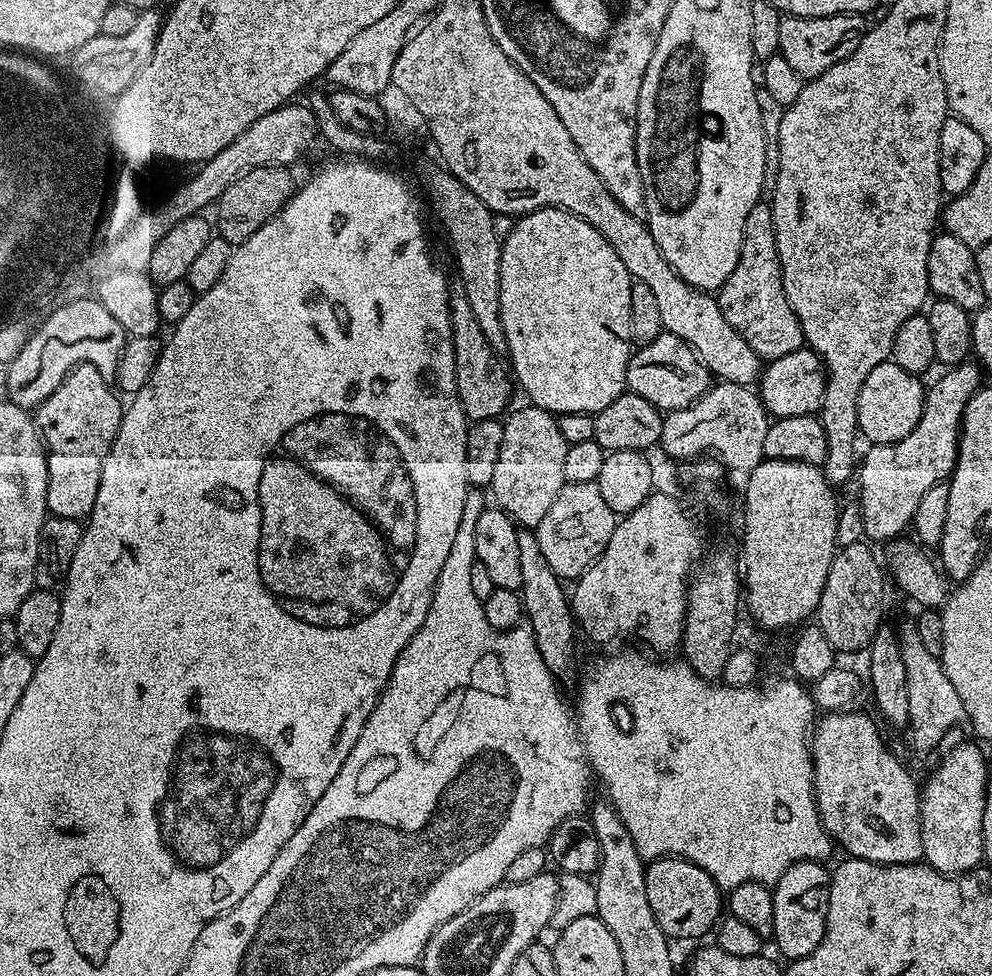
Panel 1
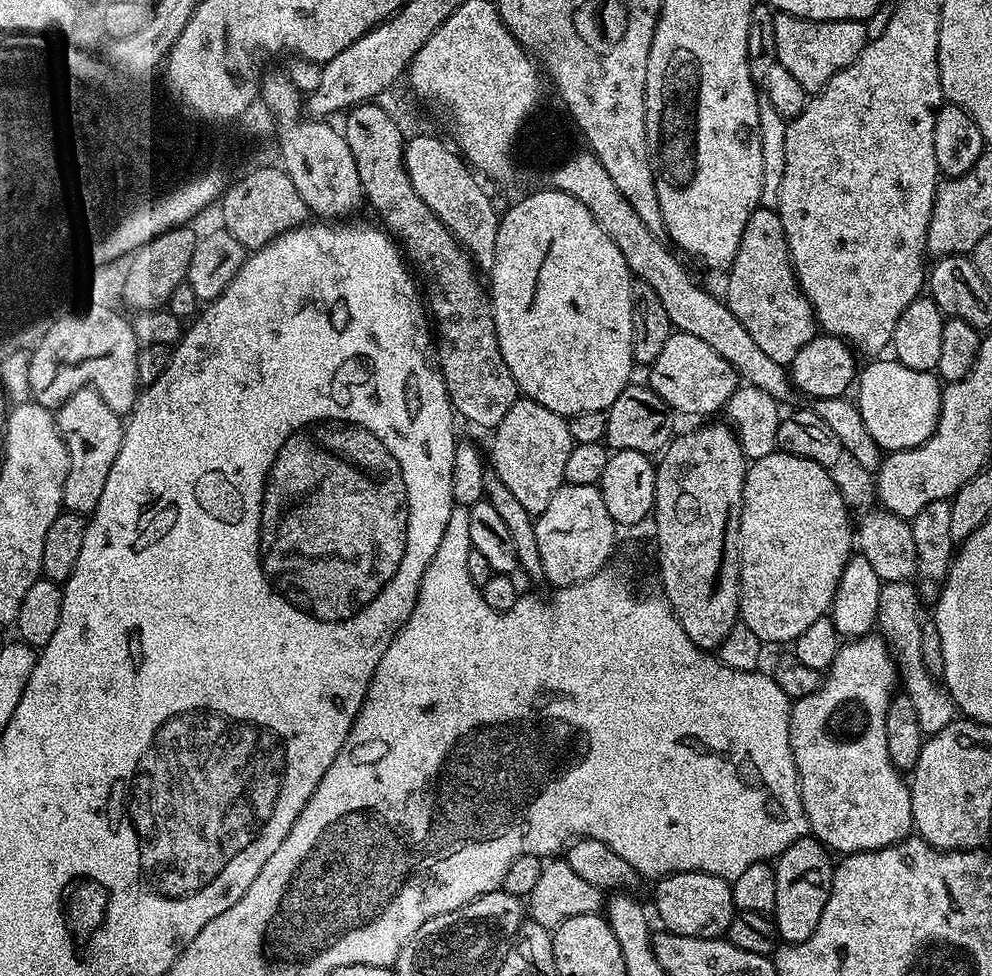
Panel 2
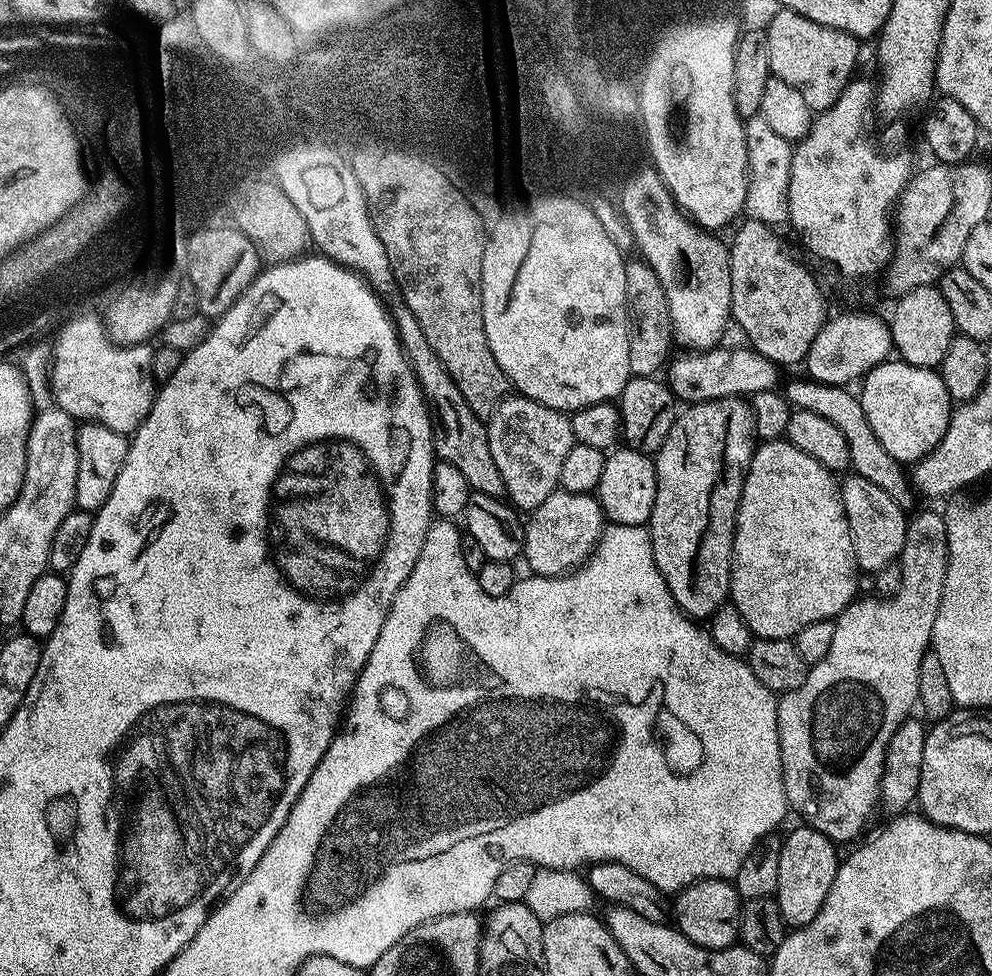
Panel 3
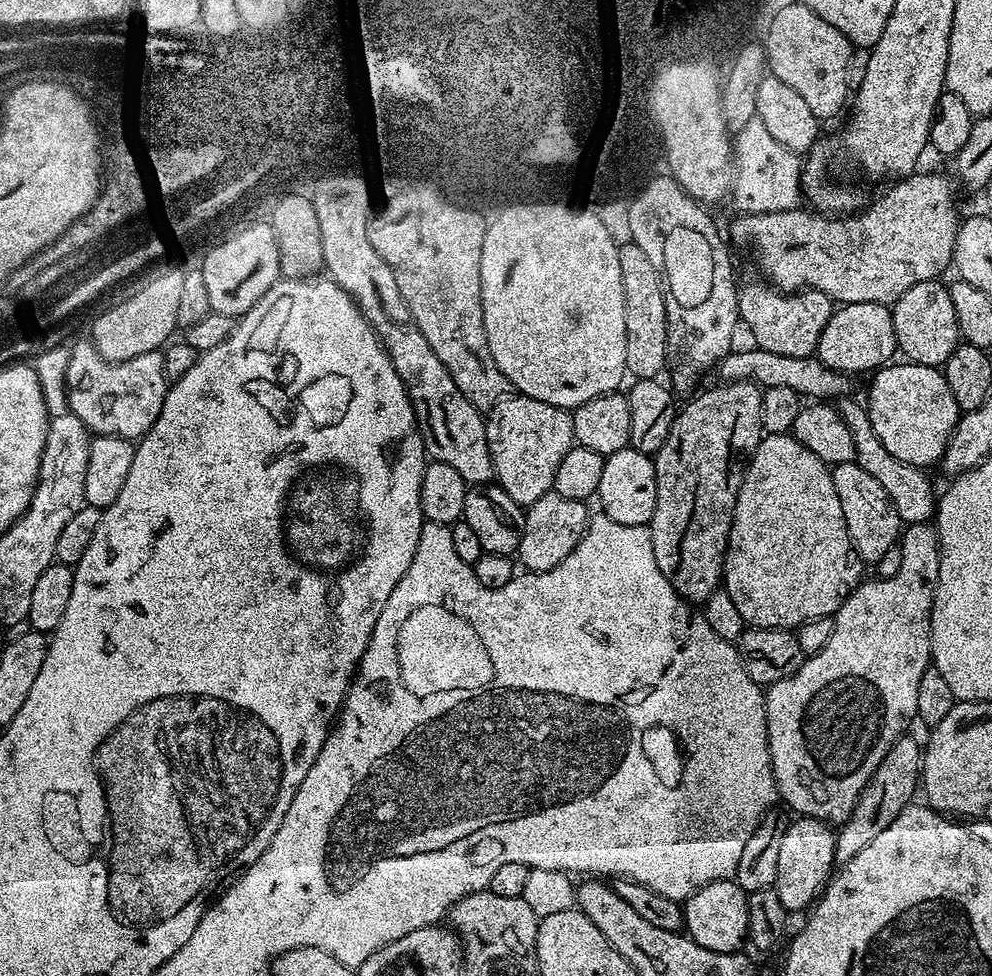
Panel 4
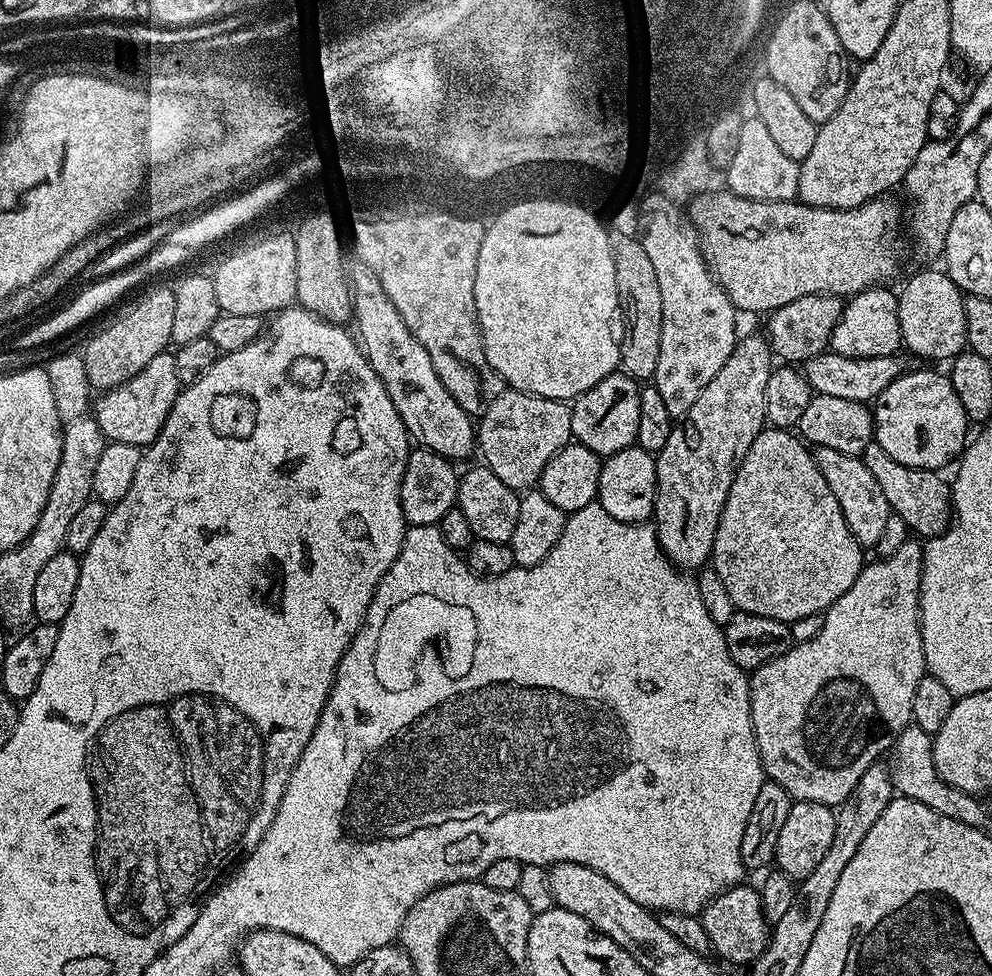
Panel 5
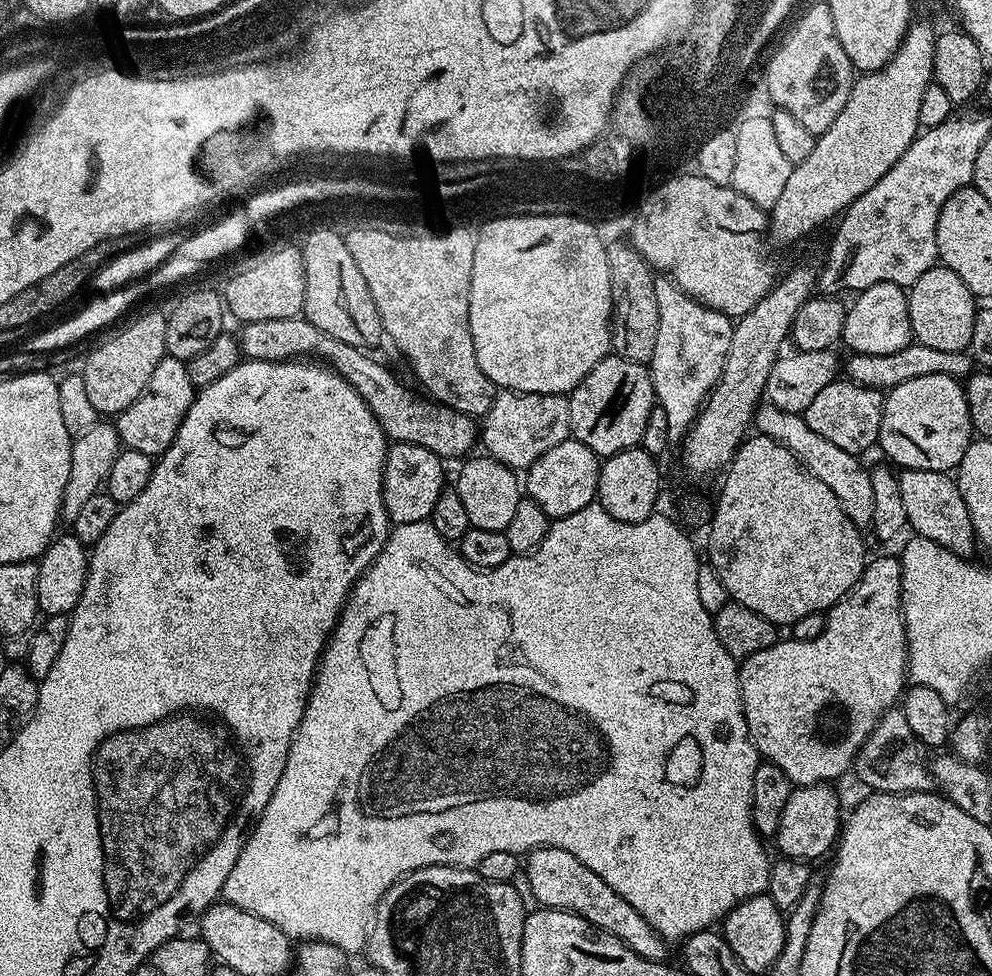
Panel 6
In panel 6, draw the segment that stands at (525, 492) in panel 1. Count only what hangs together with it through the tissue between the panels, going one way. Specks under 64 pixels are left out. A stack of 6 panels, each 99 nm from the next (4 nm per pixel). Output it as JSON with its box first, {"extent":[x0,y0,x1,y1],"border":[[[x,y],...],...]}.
{"extent":[482,391,570,470],"border":[[[497,391],[490,410],[482,417],[482,448],[487,455],[513,470],[527,470],[550,446],[569,439],[570,406],[564,394]]]}

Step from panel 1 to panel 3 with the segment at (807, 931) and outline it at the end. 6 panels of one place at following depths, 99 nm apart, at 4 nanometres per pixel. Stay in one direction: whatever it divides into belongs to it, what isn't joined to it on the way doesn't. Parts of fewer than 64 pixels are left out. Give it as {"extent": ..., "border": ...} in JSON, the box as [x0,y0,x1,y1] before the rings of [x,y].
{"extent":[775,826,838,929],"border":[[[799,826],[783,837],[778,858],[778,886],[775,901],[789,929],[801,928],[814,922],[814,914],[822,910],[838,867],[837,845],[826,834],[807,826]]]}

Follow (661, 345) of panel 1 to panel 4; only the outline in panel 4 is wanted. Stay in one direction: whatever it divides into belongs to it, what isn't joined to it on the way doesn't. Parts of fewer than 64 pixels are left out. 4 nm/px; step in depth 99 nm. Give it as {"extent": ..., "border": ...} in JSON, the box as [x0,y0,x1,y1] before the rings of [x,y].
{"extent":[718,346,853,402],"border":[[[749,346],[745,352],[733,350],[724,356],[718,365],[719,379],[727,382],[730,380],[750,380],[760,385],[761,389],[774,386],[786,386],[794,390],[797,396],[807,398],[812,402],[828,402],[835,398],[844,398],[849,395],[852,388],[853,377],[847,372],[839,372],[817,360],[815,355],[806,358],[786,358],[786,354],[770,354],[770,350],[762,350]]]}

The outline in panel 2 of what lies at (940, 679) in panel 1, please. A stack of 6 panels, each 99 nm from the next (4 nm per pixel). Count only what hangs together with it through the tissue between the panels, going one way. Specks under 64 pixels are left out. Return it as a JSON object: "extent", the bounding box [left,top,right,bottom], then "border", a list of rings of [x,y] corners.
{"extent":[875,580,958,737],"border":[[[912,580],[883,581],[875,627],[879,635],[887,641],[892,659],[896,662],[898,684],[902,689],[902,694],[910,698],[914,706],[914,714],[918,714],[918,726],[923,730],[925,737],[929,737],[938,734],[938,730],[942,730],[947,724],[957,719],[958,709],[948,689],[937,677],[930,674],[930,670],[926,670],[926,664],[922,662],[920,604],[922,605],[922,597]]]}

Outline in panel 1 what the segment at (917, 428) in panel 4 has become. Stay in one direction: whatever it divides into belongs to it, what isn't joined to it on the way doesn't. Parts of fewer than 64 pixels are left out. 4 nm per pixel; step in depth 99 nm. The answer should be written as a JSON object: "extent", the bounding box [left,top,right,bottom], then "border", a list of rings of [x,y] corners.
{"extent":[856,362,926,444],"border":[[[885,362],[874,366],[862,382],[862,390],[858,394],[858,418],[856,427],[859,435],[872,444],[889,444],[899,442],[918,426],[918,418],[922,418],[926,384],[917,373],[902,370],[902,366]]]}

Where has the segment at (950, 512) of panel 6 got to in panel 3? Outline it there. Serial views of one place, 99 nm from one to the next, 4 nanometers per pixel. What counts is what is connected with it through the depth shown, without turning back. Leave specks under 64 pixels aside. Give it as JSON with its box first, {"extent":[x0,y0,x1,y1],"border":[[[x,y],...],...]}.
{"extent":[782,378,914,509],"border":[[[811,378],[803,379],[792,380],[782,388],[784,399],[793,409],[810,410],[814,414],[822,414],[826,422],[834,422],[834,426],[842,430],[842,438],[846,438],[850,446],[851,471],[855,475],[866,478],[866,482],[874,482],[874,486],[886,490],[886,494],[890,494],[890,498],[894,498],[894,502],[898,502],[900,508],[911,509],[914,490],[910,485],[909,477],[900,461],[890,455],[886,446],[882,446],[882,442],[878,442],[878,434],[874,434],[870,426],[870,418],[866,418],[866,410],[862,410],[859,395],[843,384],[823,384]]]}

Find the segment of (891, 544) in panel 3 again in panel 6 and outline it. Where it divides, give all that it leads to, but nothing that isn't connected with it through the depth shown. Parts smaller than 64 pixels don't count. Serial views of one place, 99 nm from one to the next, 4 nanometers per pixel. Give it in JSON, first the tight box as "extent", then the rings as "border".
{"extent":[754,402,874,530],"border":[[[767,402],[757,407],[754,428],[759,435],[769,436],[774,442],[786,446],[798,458],[800,465],[814,474],[814,478],[826,482],[857,528],[864,530],[871,525],[874,518],[874,489],[870,486],[869,469],[860,465],[861,457],[857,453],[842,450],[834,446],[834,442],[822,438],[822,434],[814,434],[814,430],[806,426],[803,415],[778,410],[778,406]]]}

